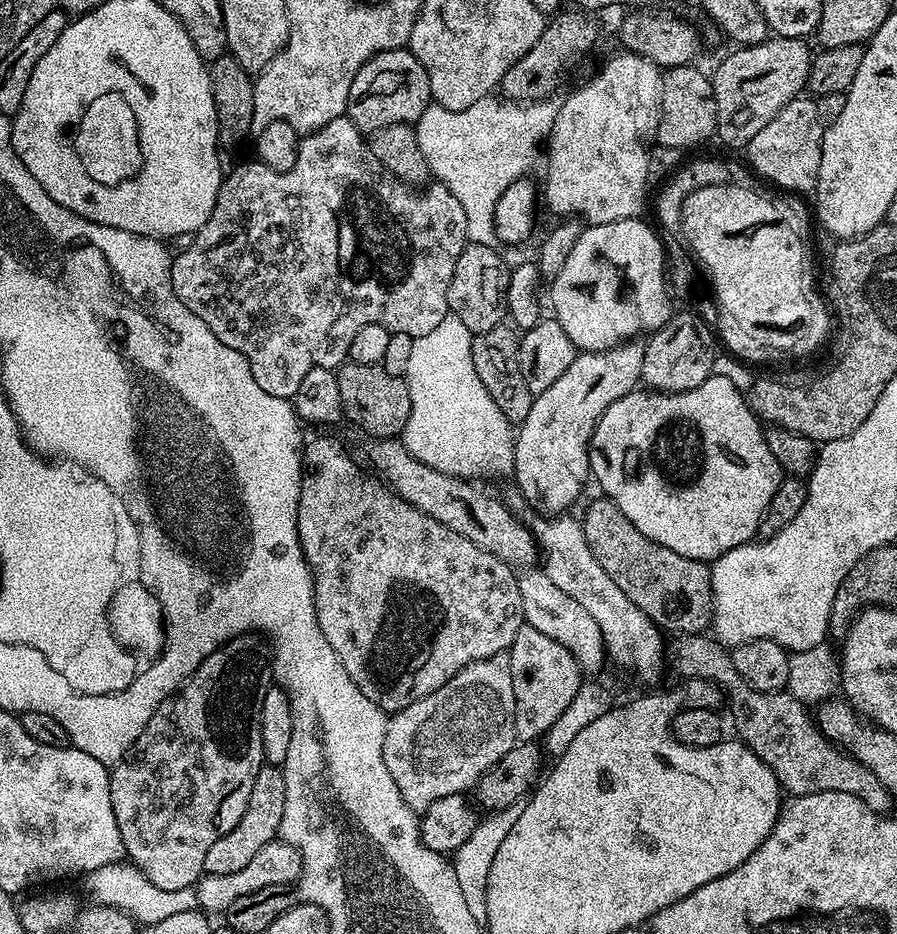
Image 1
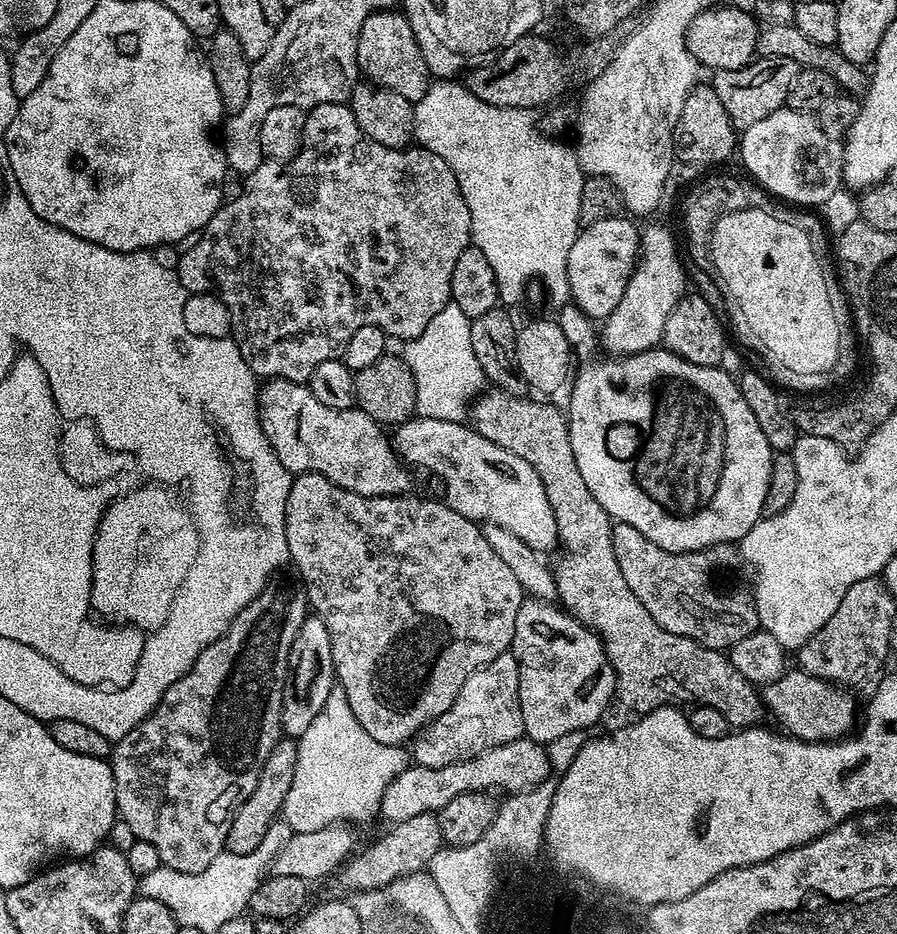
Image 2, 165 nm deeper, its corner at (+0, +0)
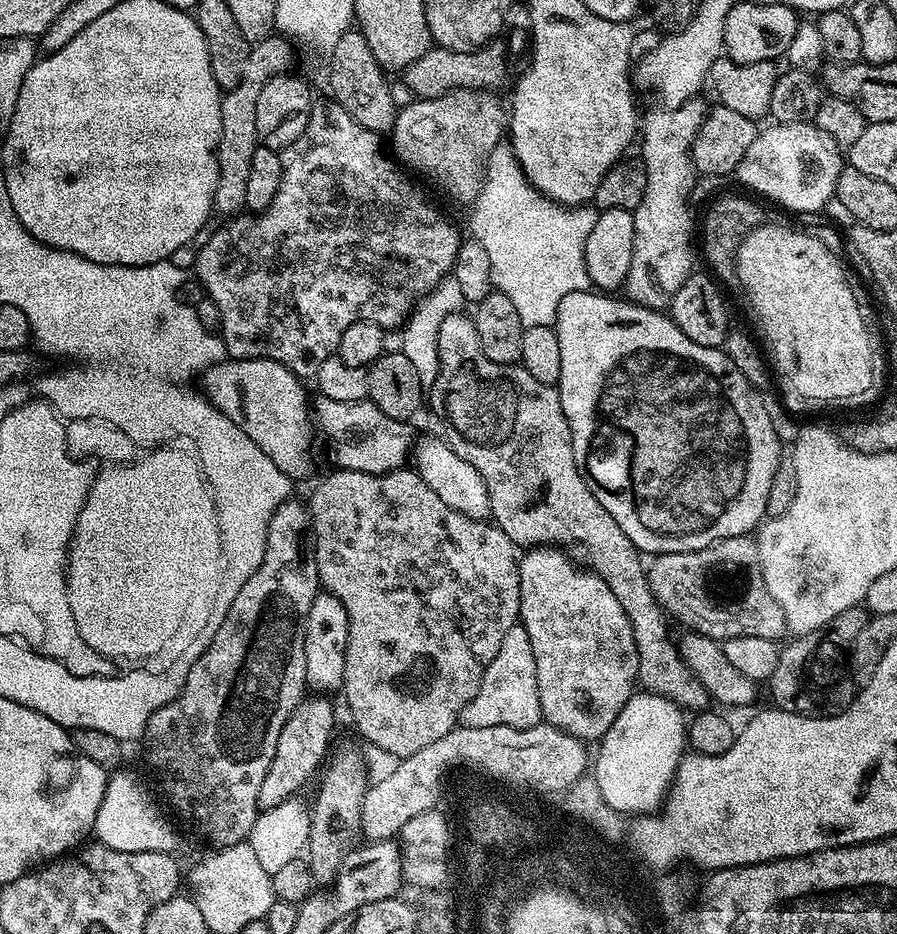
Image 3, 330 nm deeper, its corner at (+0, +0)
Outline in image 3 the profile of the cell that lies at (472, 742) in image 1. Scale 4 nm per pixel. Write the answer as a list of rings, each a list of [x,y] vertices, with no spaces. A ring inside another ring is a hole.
[[[523,624],[512,629],[504,646],[498,650],[495,664],[480,680],[476,696],[464,708],[462,720],[467,727],[514,726],[529,728],[541,723],[542,706],[538,698],[538,670],[534,662],[534,646],[530,646],[530,634]]]

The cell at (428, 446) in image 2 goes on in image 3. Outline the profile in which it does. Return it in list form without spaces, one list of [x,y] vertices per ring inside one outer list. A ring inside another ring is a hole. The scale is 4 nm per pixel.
[[[317,395],[314,400],[314,424],[324,435],[328,443],[328,456],[333,460],[337,469],[345,468],[355,472],[365,472],[380,476],[383,472],[394,472],[397,468],[405,467],[410,453],[414,448],[414,435],[412,436],[412,424],[403,420],[390,418],[390,414],[382,414],[378,406],[374,406],[371,400],[359,400],[358,402],[334,402],[334,398],[326,398]]]

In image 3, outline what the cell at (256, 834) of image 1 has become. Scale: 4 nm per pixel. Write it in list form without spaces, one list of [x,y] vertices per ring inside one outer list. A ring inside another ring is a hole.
[[[320,694],[309,695],[301,700],[290,718],[286,718],[286,726],[282,726],[282,734],[278,734],[278,750],[274,750],[274,762],[270,762],[270,770],[266,770],[262,790],[258,792],[258,806],[261,810],[276,807],[303,793],[302,790],[311,782],[312,775],[321,771],[329,755],[328,743],[332,740],[332,727],[336,724],[336,712],[332,709],[331,702],[323,698],[325,697]]]

